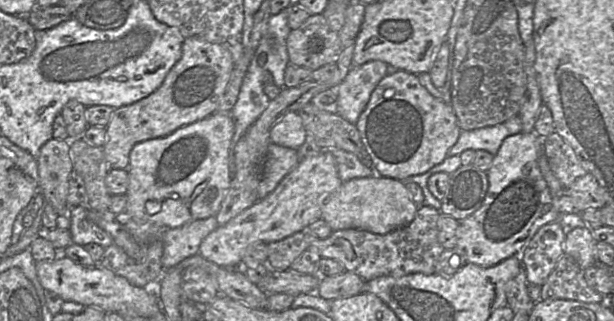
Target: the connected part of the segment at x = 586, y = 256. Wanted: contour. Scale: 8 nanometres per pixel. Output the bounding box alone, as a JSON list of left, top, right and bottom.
[563,227,598,270]

